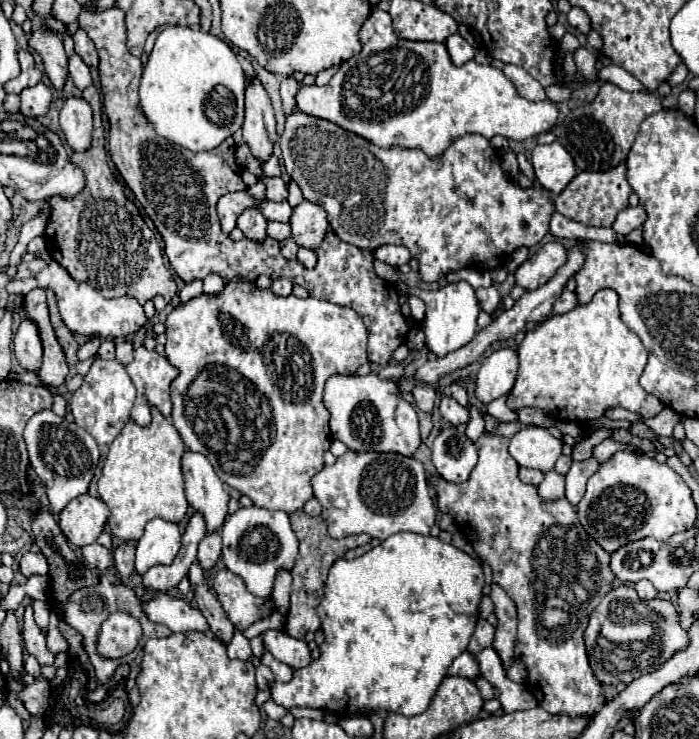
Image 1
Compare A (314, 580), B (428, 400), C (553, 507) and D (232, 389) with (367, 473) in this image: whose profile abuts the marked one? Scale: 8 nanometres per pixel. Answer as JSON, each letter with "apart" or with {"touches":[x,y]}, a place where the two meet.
{"A":{"touches":[344,536]},"B":"apart","C":{"touches":[436,504]},"D":{"touches":[313,477]}}

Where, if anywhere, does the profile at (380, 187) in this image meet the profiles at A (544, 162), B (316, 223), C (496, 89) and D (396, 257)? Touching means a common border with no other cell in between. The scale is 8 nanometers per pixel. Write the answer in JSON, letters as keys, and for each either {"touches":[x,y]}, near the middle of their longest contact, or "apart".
{"A":{"touches":[547,190]},"B":{"touches":[321,208]},"C":{"touches":[390,146]},"D":{"touches":[395,244]}}

